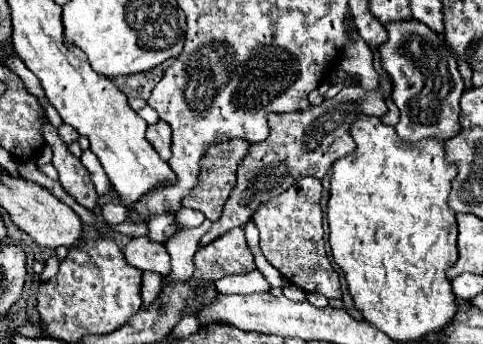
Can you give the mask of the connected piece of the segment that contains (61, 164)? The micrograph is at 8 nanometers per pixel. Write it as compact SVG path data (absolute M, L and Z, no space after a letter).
M44 122L42 134L44 134L46 144L50 144L52 150L54 150L52 166L58 170L60 184L66 190L66 194L70 194L80 206L84 206L88 210L96 210L98 194L96 194L96 190L90 182L90 174L82 166L80 158L74 158L68 152L68 146L62 144L62 140L58 136L58 130L50 122Z

